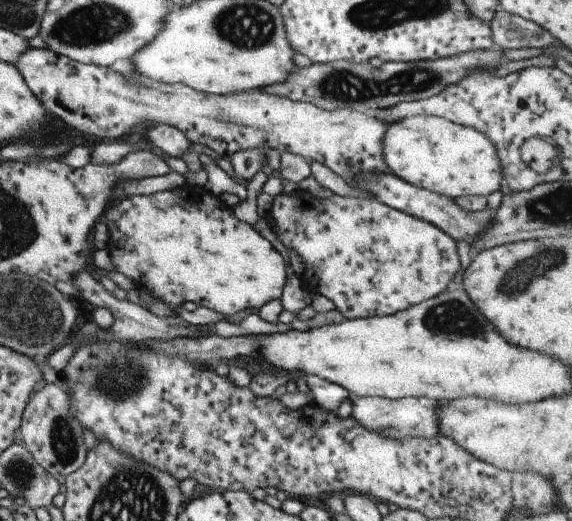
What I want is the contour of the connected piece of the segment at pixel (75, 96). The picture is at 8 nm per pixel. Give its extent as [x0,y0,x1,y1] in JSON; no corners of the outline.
[16,48,390,187]

